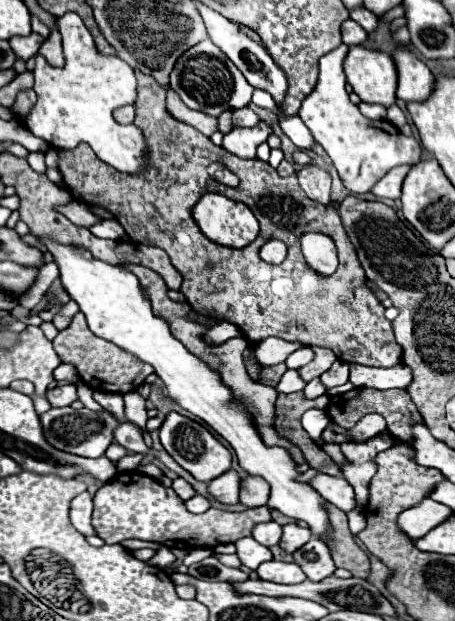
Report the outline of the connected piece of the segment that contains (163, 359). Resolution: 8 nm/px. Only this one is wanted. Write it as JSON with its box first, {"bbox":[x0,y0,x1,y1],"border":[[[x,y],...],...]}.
{"bbox":[38,238,330,538],"border":[[[52,238],[38,240],[46,246],[46,252],[52,254],[60,270],[60,282],[68,296],[80,306],[80,312],[86,316],[90,330],[96,336],[110,340],[130,354],[136,354],[140,360],[152,364],[158,378],[166,386],[166,394],[184,410],[192,412],[196,418],[208,424],[216,434],[220,434],[234,448],[240,466],[248,474],[262,476],[270,484],[272,492],[268,508],[276,508],[288,518],[306,522],[312,534],[318,538],[328,534],[330,526],[324,510],[326,502],[312,490],[312,486],[294,480],[298,476],[296,462],[284,448],[264,446],[256,428],[252,426],[252,416],[244,404],[236,402],[232,392],[222,384],[218,372],[204,366],[204,362],[190,354],[182,342],[172,338],[168,324],[152,314],[150,300],[144,295],[138,278],[124,266],[112,266],[94,258],[84,246],[62,244]]]}

